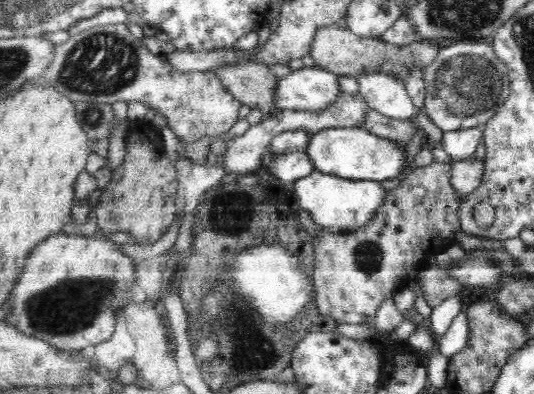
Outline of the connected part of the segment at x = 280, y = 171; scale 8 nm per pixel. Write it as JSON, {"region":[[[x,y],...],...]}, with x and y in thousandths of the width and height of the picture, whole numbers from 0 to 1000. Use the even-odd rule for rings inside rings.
{"region":[[[545,386],[534,391],[517,391],[513,406],[496,404],[496,429],[504,431],[511,447],[517,447],[526,462],[556,462],[567,449],[577,449],[588,431],[586,411],[579,406],[579,391],[571,386]]]}

